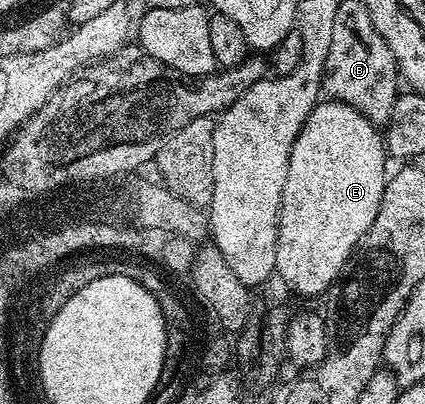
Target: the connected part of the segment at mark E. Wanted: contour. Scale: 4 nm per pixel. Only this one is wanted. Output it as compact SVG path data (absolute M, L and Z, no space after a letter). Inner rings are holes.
M329 98L314 105L290 151L288 178L284 182L278 215L274 267L277 279L282 279L292 291L302 296L326 294L337 285L382 205L388 179L386 160L388 153L383 133L364 118L360 110Z

